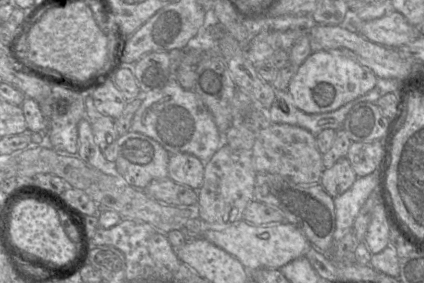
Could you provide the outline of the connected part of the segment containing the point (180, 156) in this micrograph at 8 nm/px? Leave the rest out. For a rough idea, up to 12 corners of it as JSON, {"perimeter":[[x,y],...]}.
{"perimeter":[[172,153],[168,176],[199,191],[205,163],[189,153]]}

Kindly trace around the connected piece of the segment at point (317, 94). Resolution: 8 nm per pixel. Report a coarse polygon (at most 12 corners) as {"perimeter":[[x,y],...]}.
{"perimeter":[[316,51],[288,91],[303,112],[335,111],[377,78],[350,58]]}

